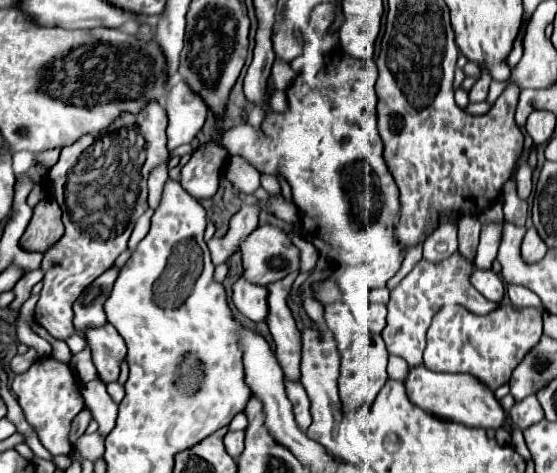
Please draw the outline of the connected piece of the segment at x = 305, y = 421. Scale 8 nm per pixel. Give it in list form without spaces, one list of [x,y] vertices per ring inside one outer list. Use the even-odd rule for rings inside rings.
[[[285,376],[285,390],[287,390],[287,398],[293,404],[293,412],[295,412],[295,420],[299,424],[299,428],[305,432],[311,426],[311,414],[309,414],[309,400],[307,400],[307,392],[303,392],[303,386],[295,380],[289,380]]]

